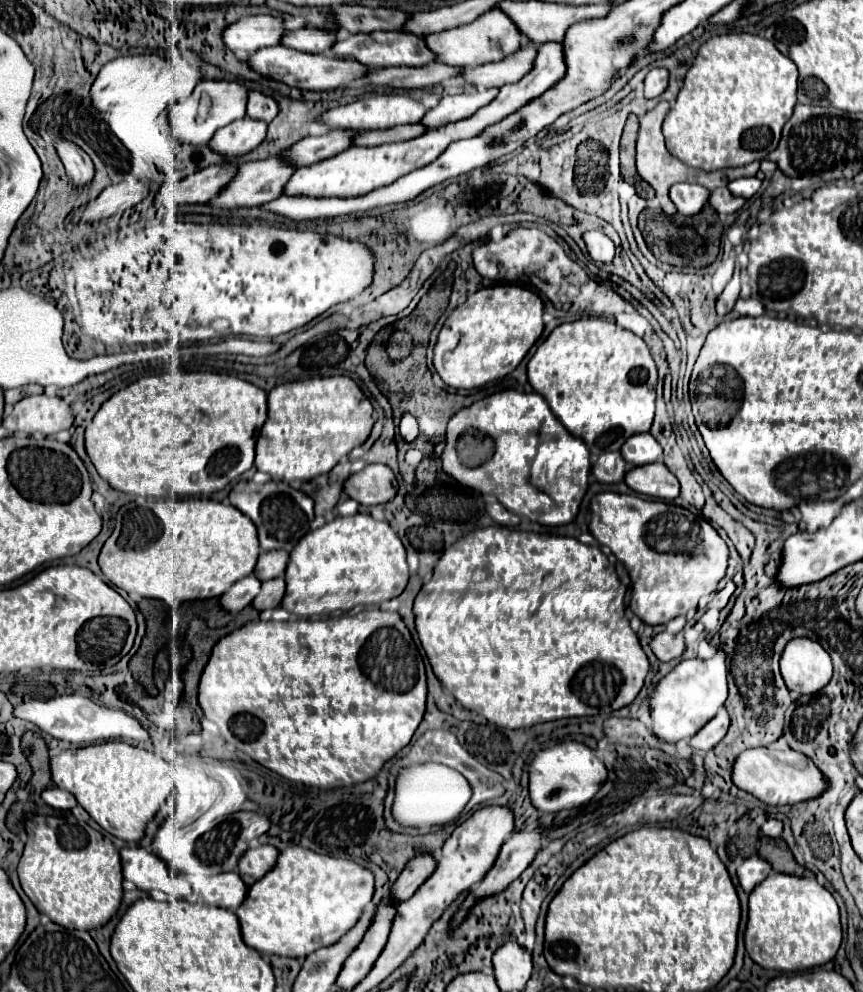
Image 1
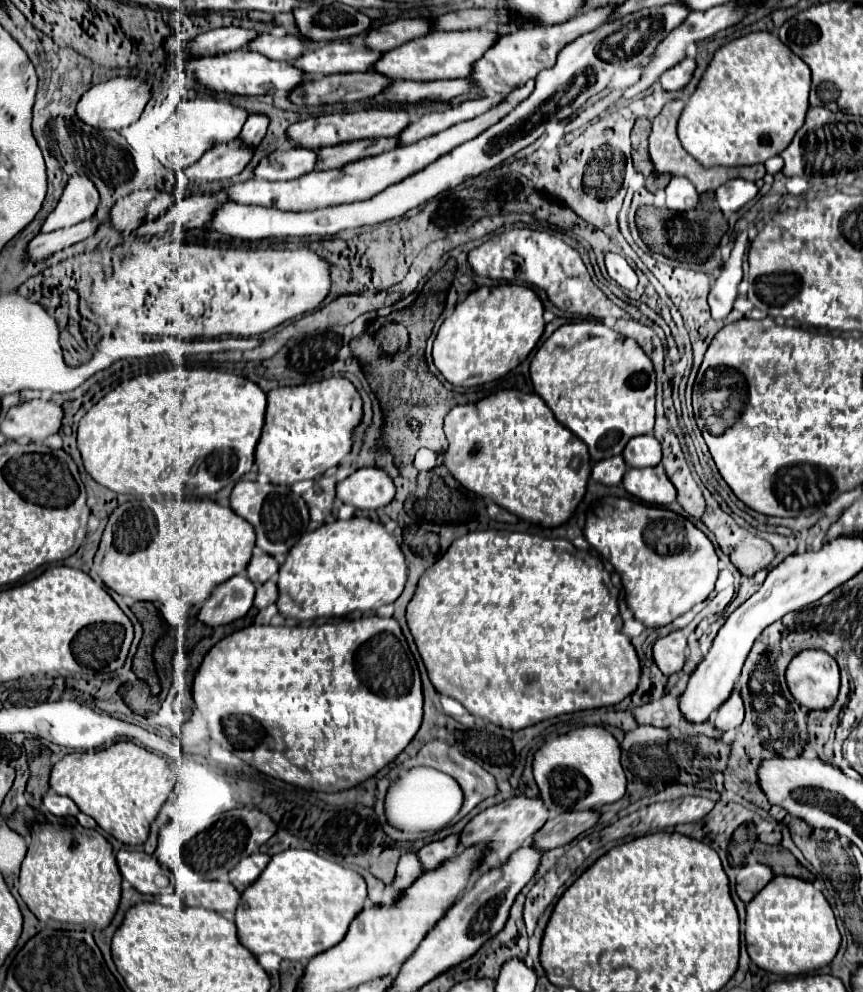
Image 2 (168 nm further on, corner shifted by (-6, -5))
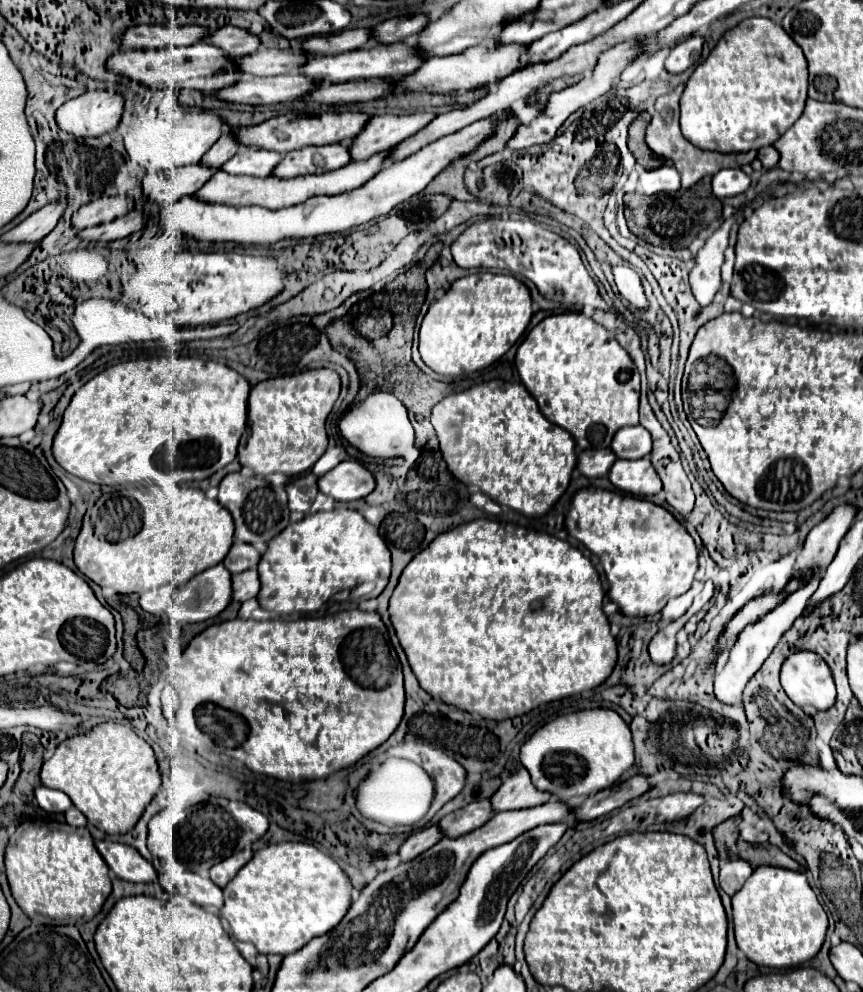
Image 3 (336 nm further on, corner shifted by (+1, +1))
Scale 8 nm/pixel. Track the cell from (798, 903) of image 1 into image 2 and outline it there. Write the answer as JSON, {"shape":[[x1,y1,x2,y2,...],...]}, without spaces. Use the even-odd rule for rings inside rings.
{"shape":[[775,876,747,904,745,944,759,968,773,974,805,974,833,960,841,934,831,906,811,882,793,876]]}

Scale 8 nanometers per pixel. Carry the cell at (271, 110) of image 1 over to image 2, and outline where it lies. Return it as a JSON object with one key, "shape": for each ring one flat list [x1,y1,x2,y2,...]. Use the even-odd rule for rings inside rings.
{"shape":[[263,114,249,116,245,126,243,126,243,130,241,130,241,134,239,134,241,142,251,146,251,148,255,148,263,140,263,136,267,132,267,126,269,126,269,118,267,116,263,116]]}

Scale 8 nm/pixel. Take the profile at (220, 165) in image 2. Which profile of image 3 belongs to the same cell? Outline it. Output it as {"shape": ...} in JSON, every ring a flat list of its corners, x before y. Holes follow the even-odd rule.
{"shape":[[188,164,174,170,158,170,150,180,142,184,144,192,158,204,174,204,186,194,198,192,218,168,200,168,200,164]]}

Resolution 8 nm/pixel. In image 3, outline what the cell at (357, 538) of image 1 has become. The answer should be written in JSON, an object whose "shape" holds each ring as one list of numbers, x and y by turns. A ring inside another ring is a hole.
{"shape":[[334,508,330,512,308,514,304,520,290,524,270,542,268,550,262,554,258,564,260,574,260,594,258,602,264,610,278,616,295,616,319,611,334,596,341,592,342,602,358,602,378,597,386,588,390,578,392,558,386,542,382,540,378,528,374,528,360,512,350,508]]}

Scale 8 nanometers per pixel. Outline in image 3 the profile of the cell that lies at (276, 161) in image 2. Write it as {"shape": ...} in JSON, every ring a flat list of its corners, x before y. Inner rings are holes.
{"shape":[[240,146,238,154,234,158,230,158,224,164,224,172,228,174,248,174,248,176,270,176,272,168,276,168,276,164,280,164,282,154,278,152,266,152,266,150,254,150,254,146]]}

